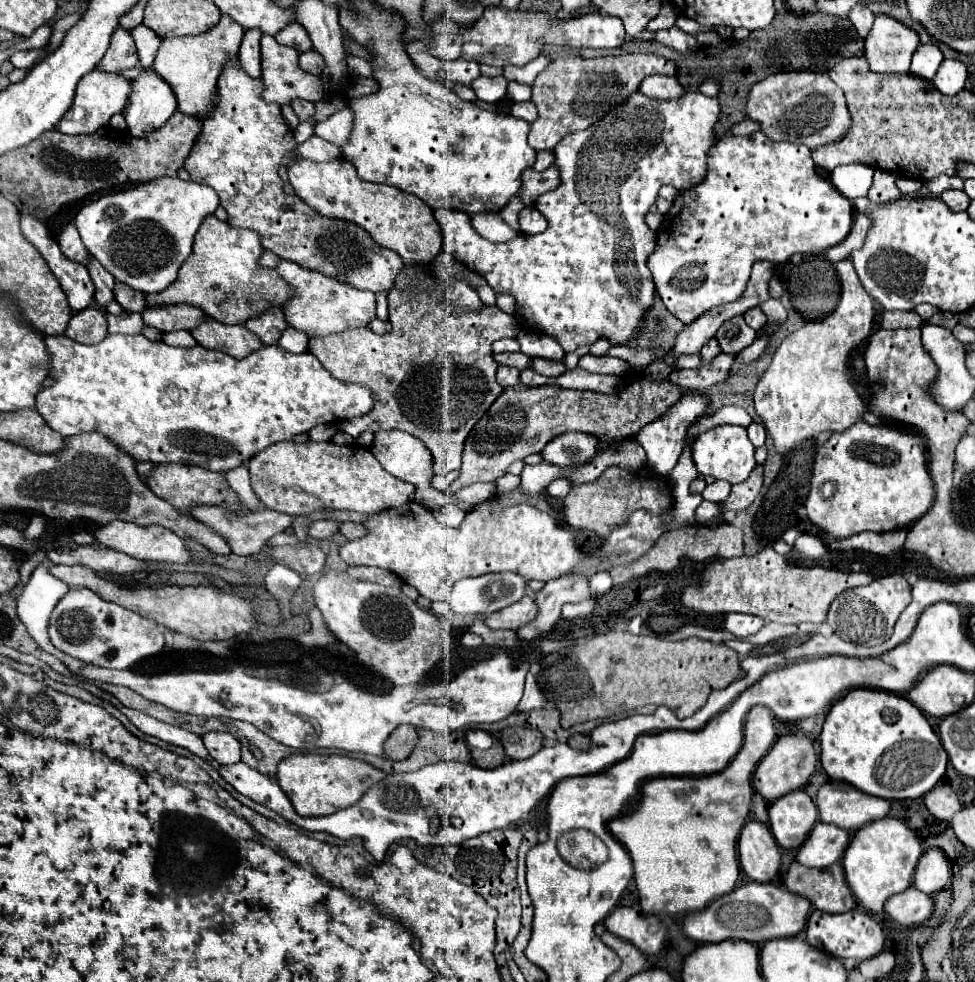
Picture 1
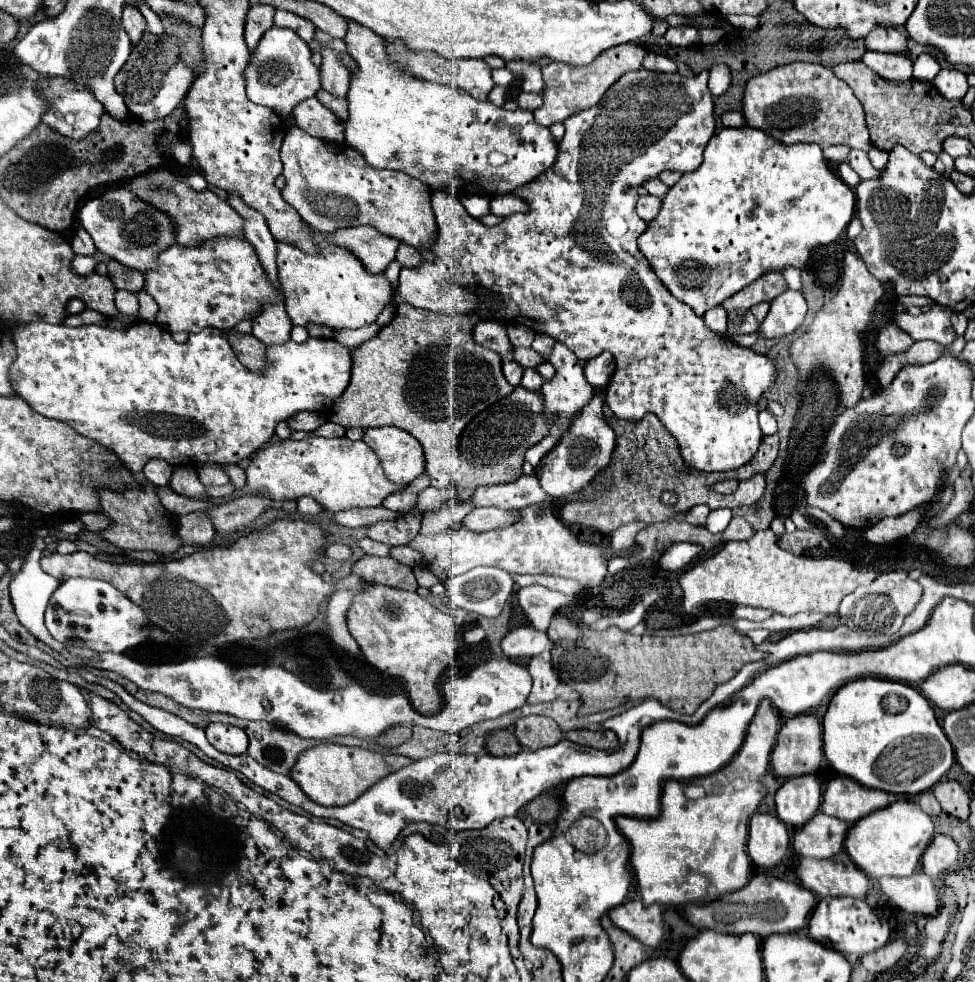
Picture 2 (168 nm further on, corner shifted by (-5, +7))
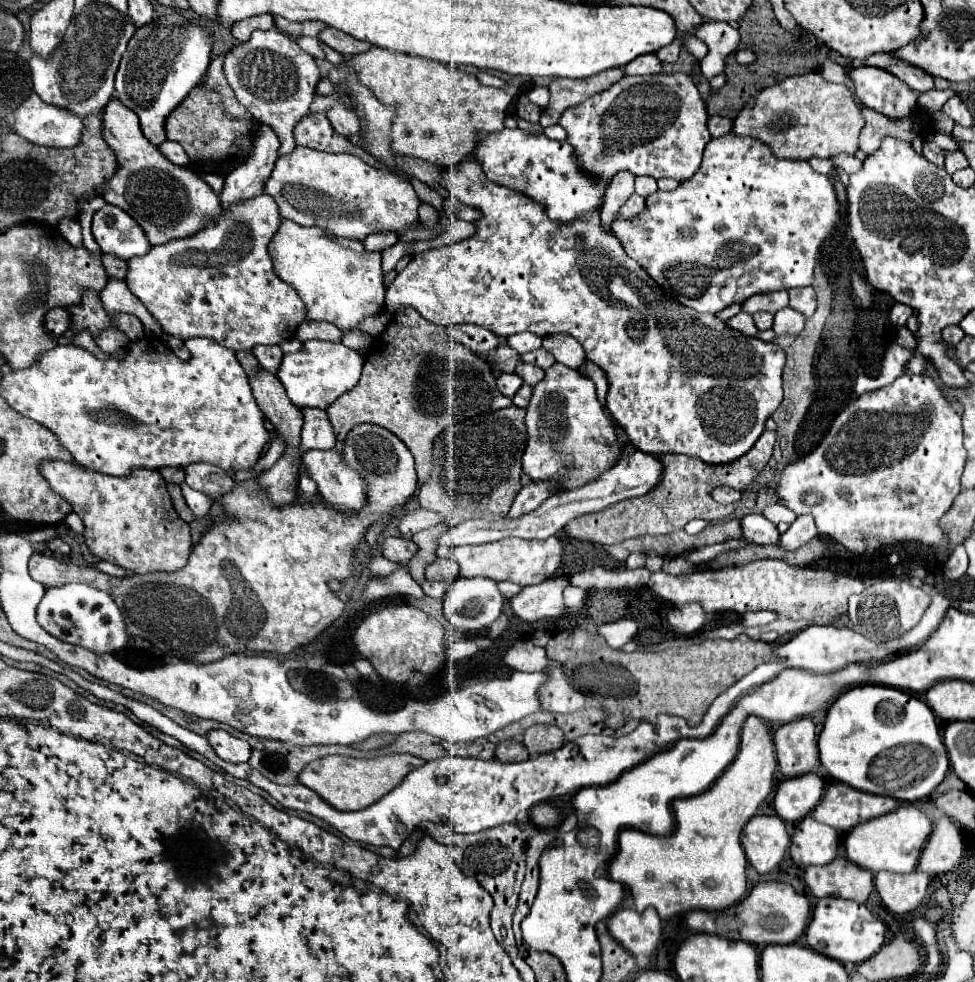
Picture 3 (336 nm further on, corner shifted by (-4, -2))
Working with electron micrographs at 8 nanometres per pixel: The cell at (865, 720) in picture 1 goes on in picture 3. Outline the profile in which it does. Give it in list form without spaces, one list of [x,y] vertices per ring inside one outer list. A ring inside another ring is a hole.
[[[860,685],[840,695],[828,709],[818,747],[832,779],[906,803],[924,801],[950,767],[932,709],[922,699],[884,685]]]

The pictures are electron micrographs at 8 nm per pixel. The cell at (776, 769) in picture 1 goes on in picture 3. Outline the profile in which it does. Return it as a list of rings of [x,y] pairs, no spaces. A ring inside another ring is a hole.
[[[812,719],[792,721],[774,733],[774,747],[780,773],[786,779],[818,769],[818,735]]]

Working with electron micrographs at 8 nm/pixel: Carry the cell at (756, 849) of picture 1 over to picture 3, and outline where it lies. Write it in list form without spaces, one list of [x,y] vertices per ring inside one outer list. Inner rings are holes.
[[[756,815],[744,829],[742,847],[750,865],[764,875],[770,873],[784,859],[790,847],[790,835],[780,817]]]

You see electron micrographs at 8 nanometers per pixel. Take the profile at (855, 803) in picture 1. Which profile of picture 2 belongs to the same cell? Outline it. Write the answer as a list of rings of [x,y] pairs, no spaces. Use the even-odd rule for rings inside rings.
[[[835,776],[823,792],[821,812],[855,824],[863,816],[889,806],[889,794],[857,784],[849,776]]]

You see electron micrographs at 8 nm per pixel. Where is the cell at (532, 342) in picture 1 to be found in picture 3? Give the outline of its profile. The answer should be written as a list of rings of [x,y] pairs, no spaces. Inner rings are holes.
[[[554,363],[550,369],[546,369],[546,377],[534,387],[532,401],[526,407],[526,429],[528,429],[528,443],[522,457],[522,471],[530,475],[534,481],[540,479],[562,481],[568,489],[586,485],[592,479],[600,477],[600,473],[608,471],[614,465],[614,461],[618,461],[622,451],[612,419],[608,413],[604,413],[602,405],[598,403],[592,381],[582,373],[560,363]]]

